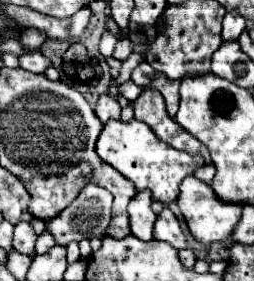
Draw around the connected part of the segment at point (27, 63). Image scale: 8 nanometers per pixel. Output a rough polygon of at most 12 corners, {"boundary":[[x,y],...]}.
{"boundary":[[39,51],[19,55],[19,67],[43,73],[49,67]]}

